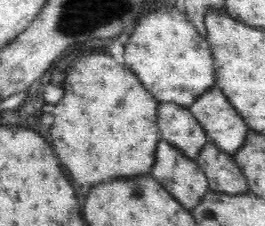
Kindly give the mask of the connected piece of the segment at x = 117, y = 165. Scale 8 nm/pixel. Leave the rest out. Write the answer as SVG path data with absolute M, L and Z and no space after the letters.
M88 53L70 63L64 77L64 97L54 107L54 123L48 131L48 143L54 147L62 167L82 187L92 187L112 175L140 175L152 169L156 144L163 139L157 126L157 101L148 93L128 67L122 67L110 55Z

